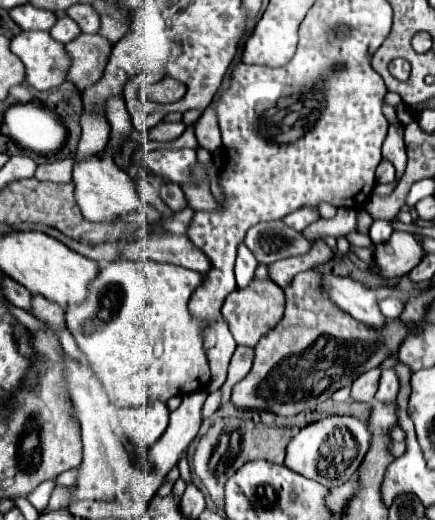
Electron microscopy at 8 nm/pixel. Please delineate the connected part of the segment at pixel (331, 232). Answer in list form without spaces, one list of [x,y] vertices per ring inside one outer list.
[[[337,209],[332,219],[320,218],[304,230],[309,241],[314,242],[324,236],[339,237],[349,231],[355,231],[355,211],[353,209]]]

